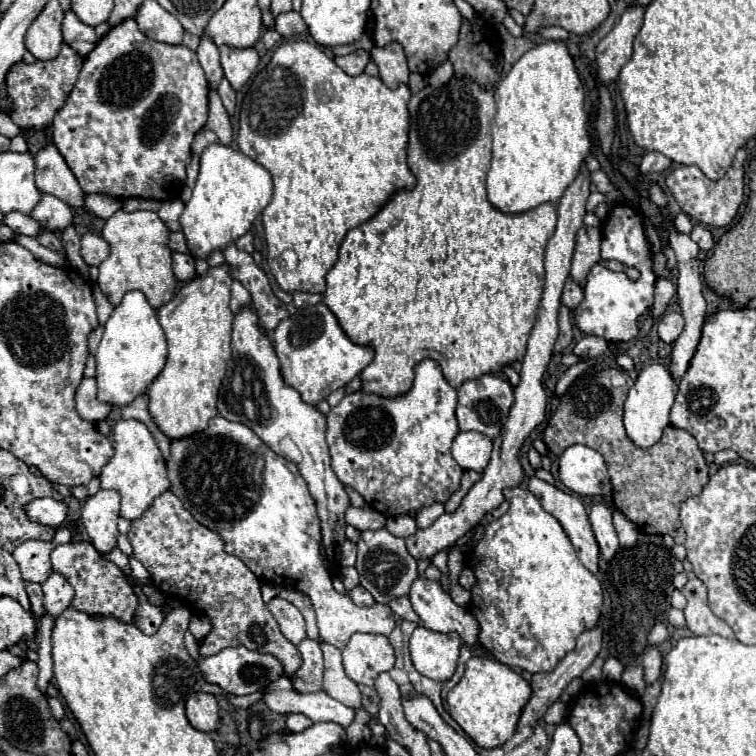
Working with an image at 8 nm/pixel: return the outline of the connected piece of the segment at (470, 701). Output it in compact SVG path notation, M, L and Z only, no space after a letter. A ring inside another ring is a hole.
M477 654L465 664L465 674L459 684L449 690L447 712L477 746L499 748L515 734L521 710L529 696L531 688L519 672L485 654Z

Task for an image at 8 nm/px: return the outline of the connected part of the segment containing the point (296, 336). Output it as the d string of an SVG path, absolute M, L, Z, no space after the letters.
M323 302L297 310L293 316L283 320L273 332L273 344L285 384L295 388L301 394L301 400L311 406L317 406L331 392L343 388L373 360L373 350L353 344Z

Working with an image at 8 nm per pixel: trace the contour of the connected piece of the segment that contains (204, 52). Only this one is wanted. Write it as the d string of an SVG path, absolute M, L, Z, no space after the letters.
M201 36L201 44L197 48L197 56L199 56L199 64L201 64L201 68L203 68L205 76L207 76L209 88L217 90L219 82L223 78L223 68L219 64L219 50L207 36Z

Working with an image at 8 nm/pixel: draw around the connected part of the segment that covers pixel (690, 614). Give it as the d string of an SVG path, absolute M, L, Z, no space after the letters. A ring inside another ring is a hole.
M689 576L689 582L683 586L683 596L687 598L687 606L685 606L685 620L687 620L687 628L695 634L695 636L705 636L705 634L719 634L723 638L735 638L733 630L719 620L707 604L707 590L703 586L703 582L695 576Z

